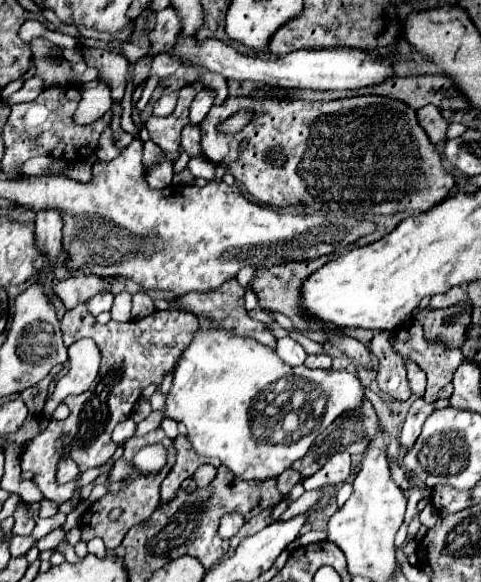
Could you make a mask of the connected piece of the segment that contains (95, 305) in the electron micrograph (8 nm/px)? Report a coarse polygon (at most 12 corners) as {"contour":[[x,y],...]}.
{"contour":[[113,293],[95,295],[87,305],[89,313],[97,317],[111,309]]}

